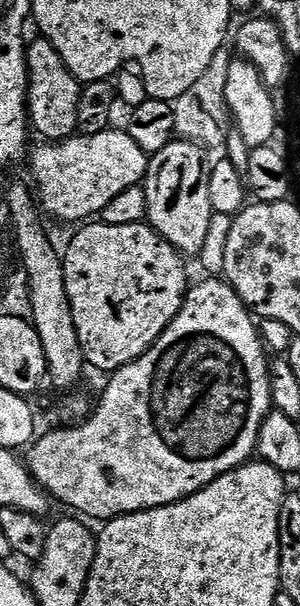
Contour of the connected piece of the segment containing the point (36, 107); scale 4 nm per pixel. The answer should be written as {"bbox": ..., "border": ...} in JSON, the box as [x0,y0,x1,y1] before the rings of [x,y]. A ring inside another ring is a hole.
{"bbox":[28,38,82,142],"border":[[[43,38],[29,43],[28,54],[28,115],[33,129],[36,128],[48,142],[68,139],[77,131],[79,102],[82,91],[81,81],[62,62],[58,50]]]}

